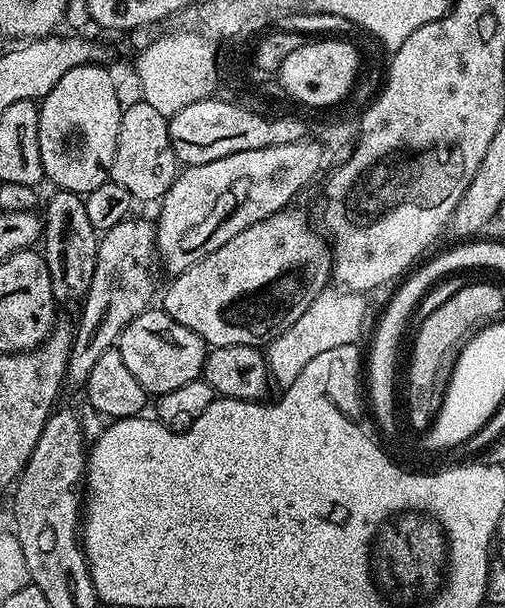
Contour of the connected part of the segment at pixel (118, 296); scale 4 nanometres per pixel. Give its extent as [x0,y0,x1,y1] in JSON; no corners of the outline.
[65,216,159,391]

